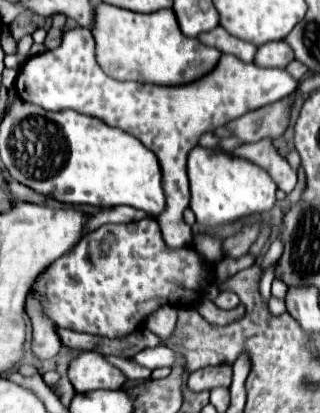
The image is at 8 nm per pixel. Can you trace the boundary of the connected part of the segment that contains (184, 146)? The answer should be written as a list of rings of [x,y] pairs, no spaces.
[[[76,27],[64,33],[60,47],[32,55],[22,65],[16,79],[16,93],[22,101],[38,105],[46,111],[74,109],[84,115],[100,117],[106,125],[124,129],[152,149],[164,171],[164,193],[168,197],[164,217],[156,219],[166,245],[180,249],[192,245],[190,225],[184,223],[182,211],[190,201],[186,157],[190,149],[196,147],[198,137],[226,125],[236,117],[242,117],[248,111],[276,103],[294,93],[298,87],[298,79],[294,79],[286,69],[264,69],[254,63],[244,63],[234,55],[222,55],[220,59],[222,61],[216,65],[216,73],[212,73],[212,77],[204,77],[204,81],[196,81],[196,85],[158,87],[140,85],[136,81],[116,81],[108,77],[96,61],[92,31]]]

